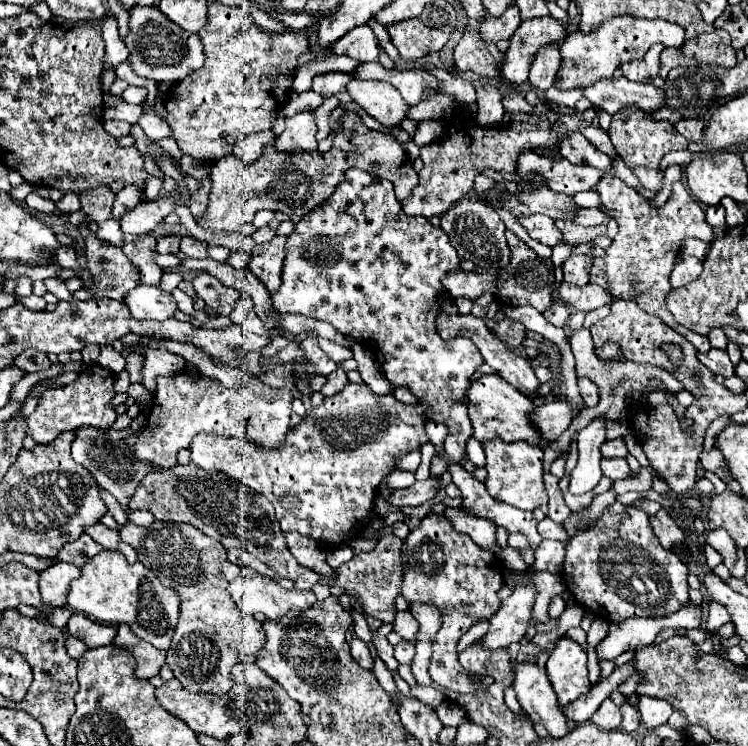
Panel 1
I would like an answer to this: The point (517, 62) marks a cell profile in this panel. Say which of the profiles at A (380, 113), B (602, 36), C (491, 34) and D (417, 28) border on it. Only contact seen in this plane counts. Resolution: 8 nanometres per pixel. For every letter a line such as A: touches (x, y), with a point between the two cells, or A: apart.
A: apart
B: touches (565, 38)
C: touches (515, 30)
D: apart

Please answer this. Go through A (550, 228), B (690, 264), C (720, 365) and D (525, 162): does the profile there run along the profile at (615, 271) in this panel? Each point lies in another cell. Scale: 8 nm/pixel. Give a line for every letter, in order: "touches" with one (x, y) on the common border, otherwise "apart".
A: apart
B: touches (672, 271)
C: touches (704, 351)
D: touches (599, 181)

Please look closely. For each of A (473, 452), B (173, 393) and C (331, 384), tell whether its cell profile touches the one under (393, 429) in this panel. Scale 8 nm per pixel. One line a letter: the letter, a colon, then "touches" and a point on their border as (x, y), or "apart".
A: apart
B: touches (242, 437)
C: touches (338, 391)

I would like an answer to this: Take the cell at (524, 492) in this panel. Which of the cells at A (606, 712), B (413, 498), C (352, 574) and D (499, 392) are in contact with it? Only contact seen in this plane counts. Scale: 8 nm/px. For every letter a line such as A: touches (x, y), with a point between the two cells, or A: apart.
A: apart
B: apart
C: apart
D: touches (514, 441)

